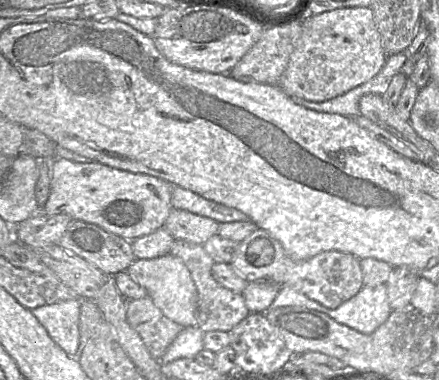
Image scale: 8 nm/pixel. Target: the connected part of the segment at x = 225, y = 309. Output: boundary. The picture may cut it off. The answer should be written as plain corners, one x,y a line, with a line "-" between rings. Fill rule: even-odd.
177,239
174,241
169,254
180,258
191,274
197,289
196,325
204,333
209,331
228,332
249,315
250,311
243,296
215,281
211,273
214,261
202,245

